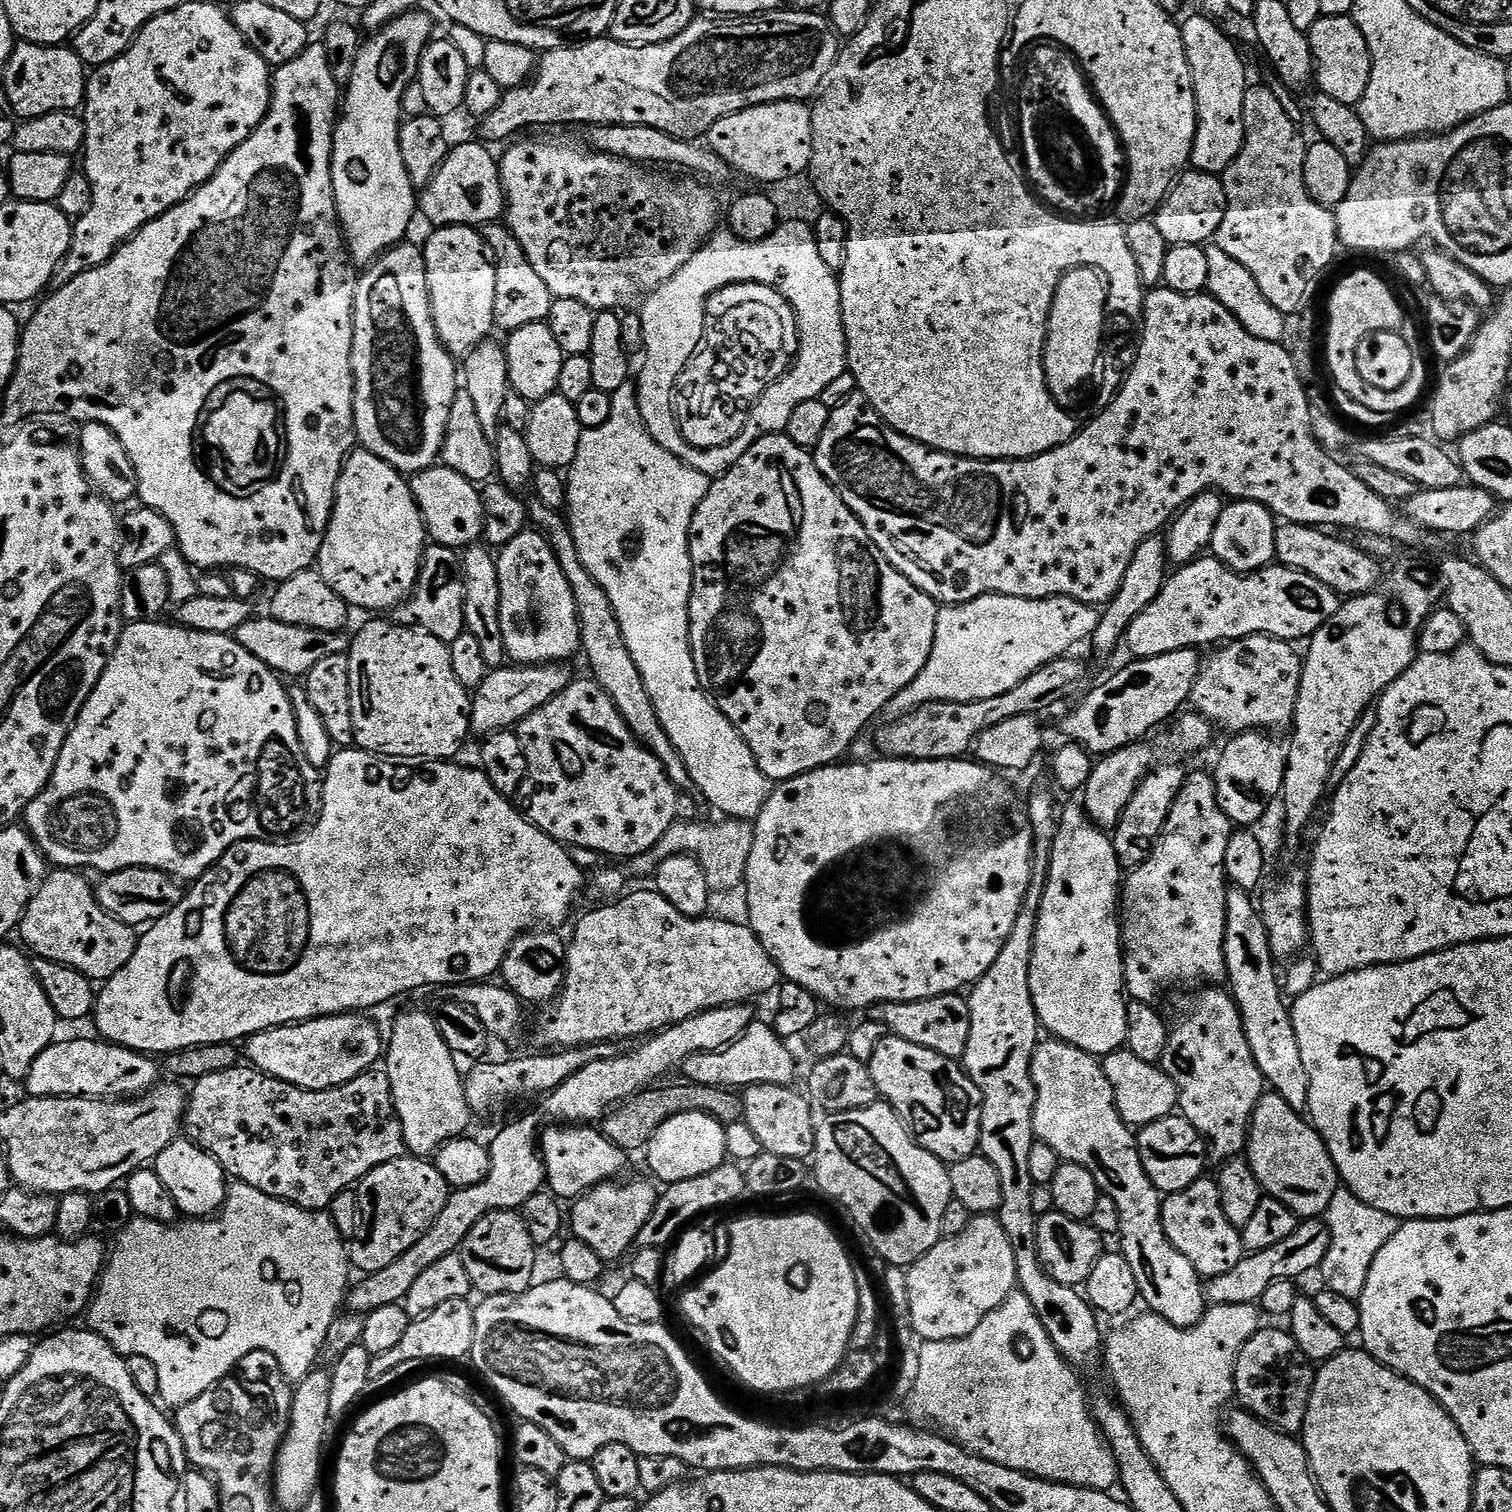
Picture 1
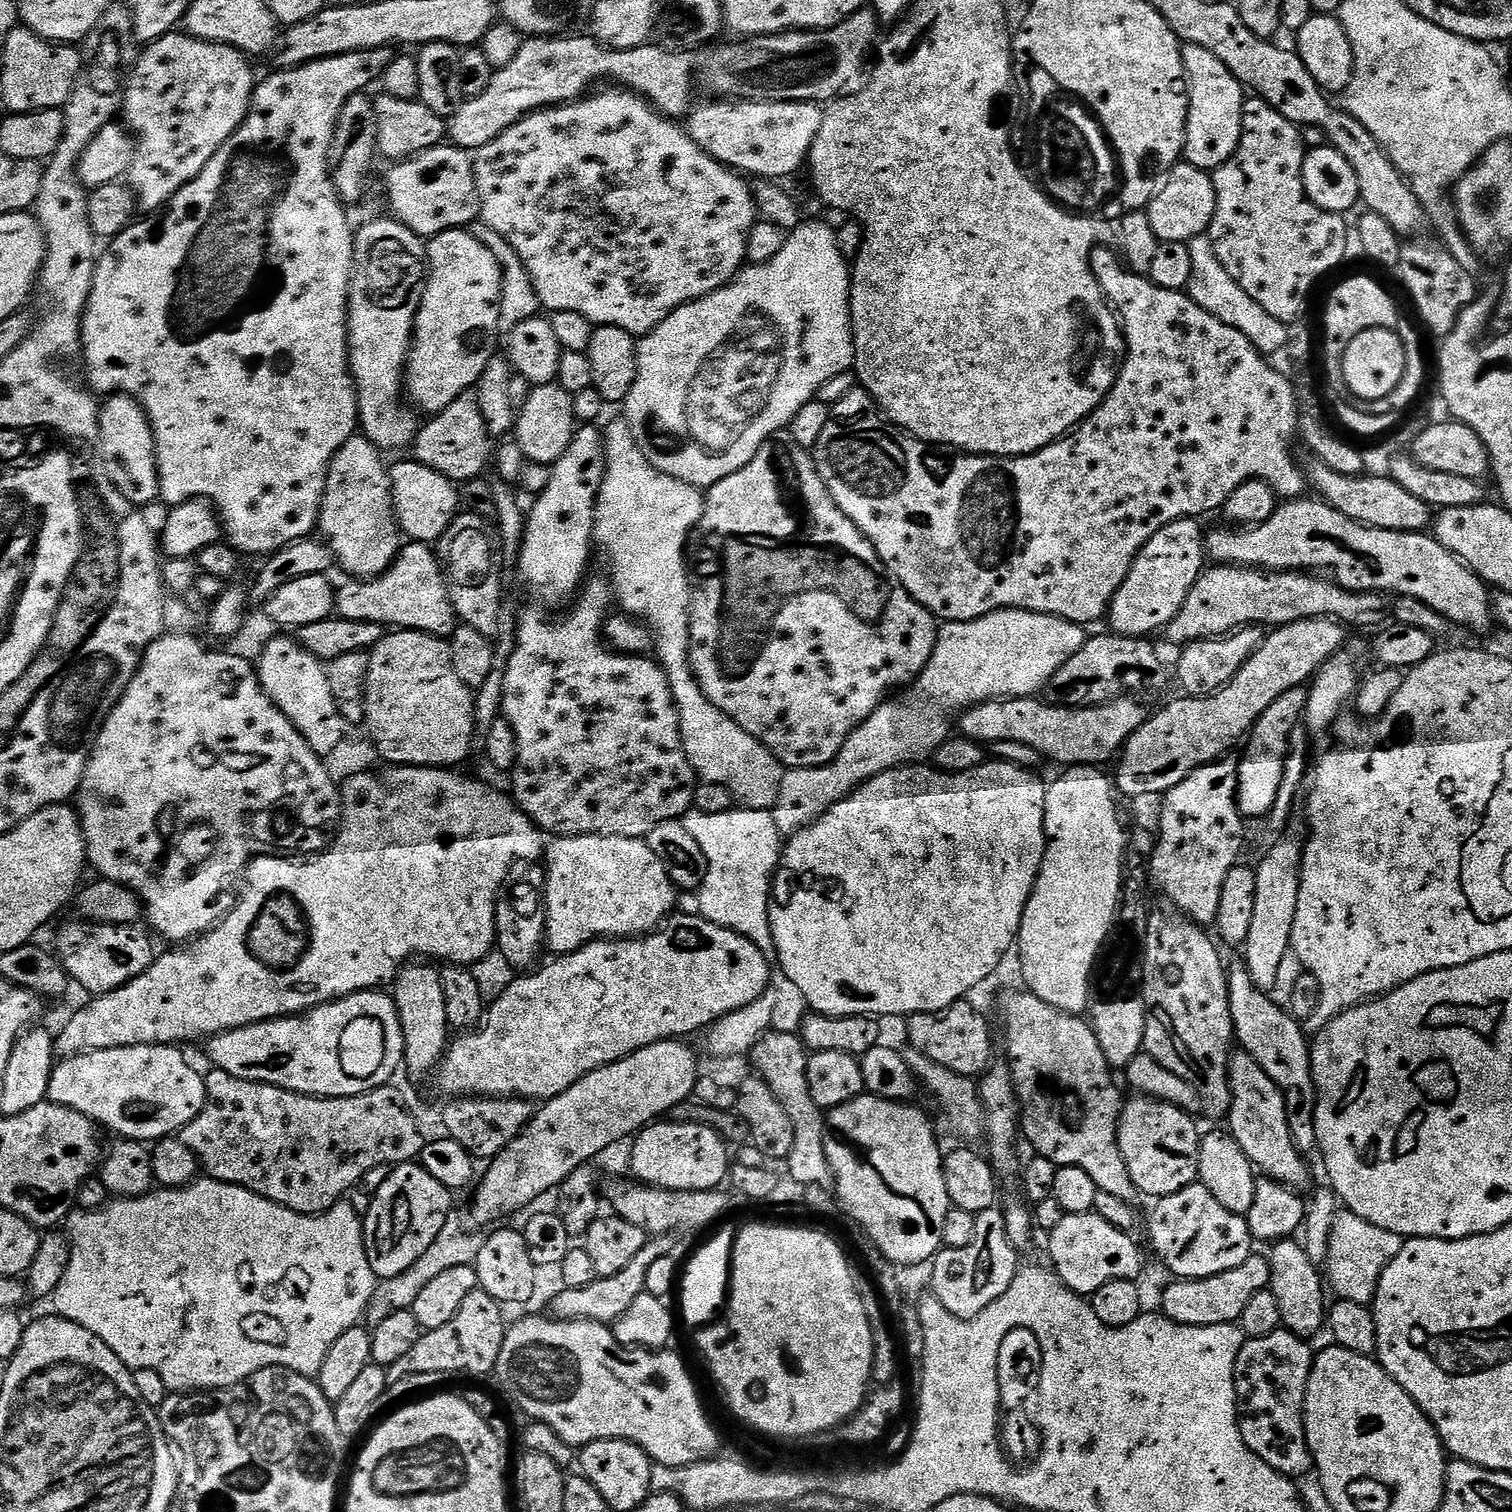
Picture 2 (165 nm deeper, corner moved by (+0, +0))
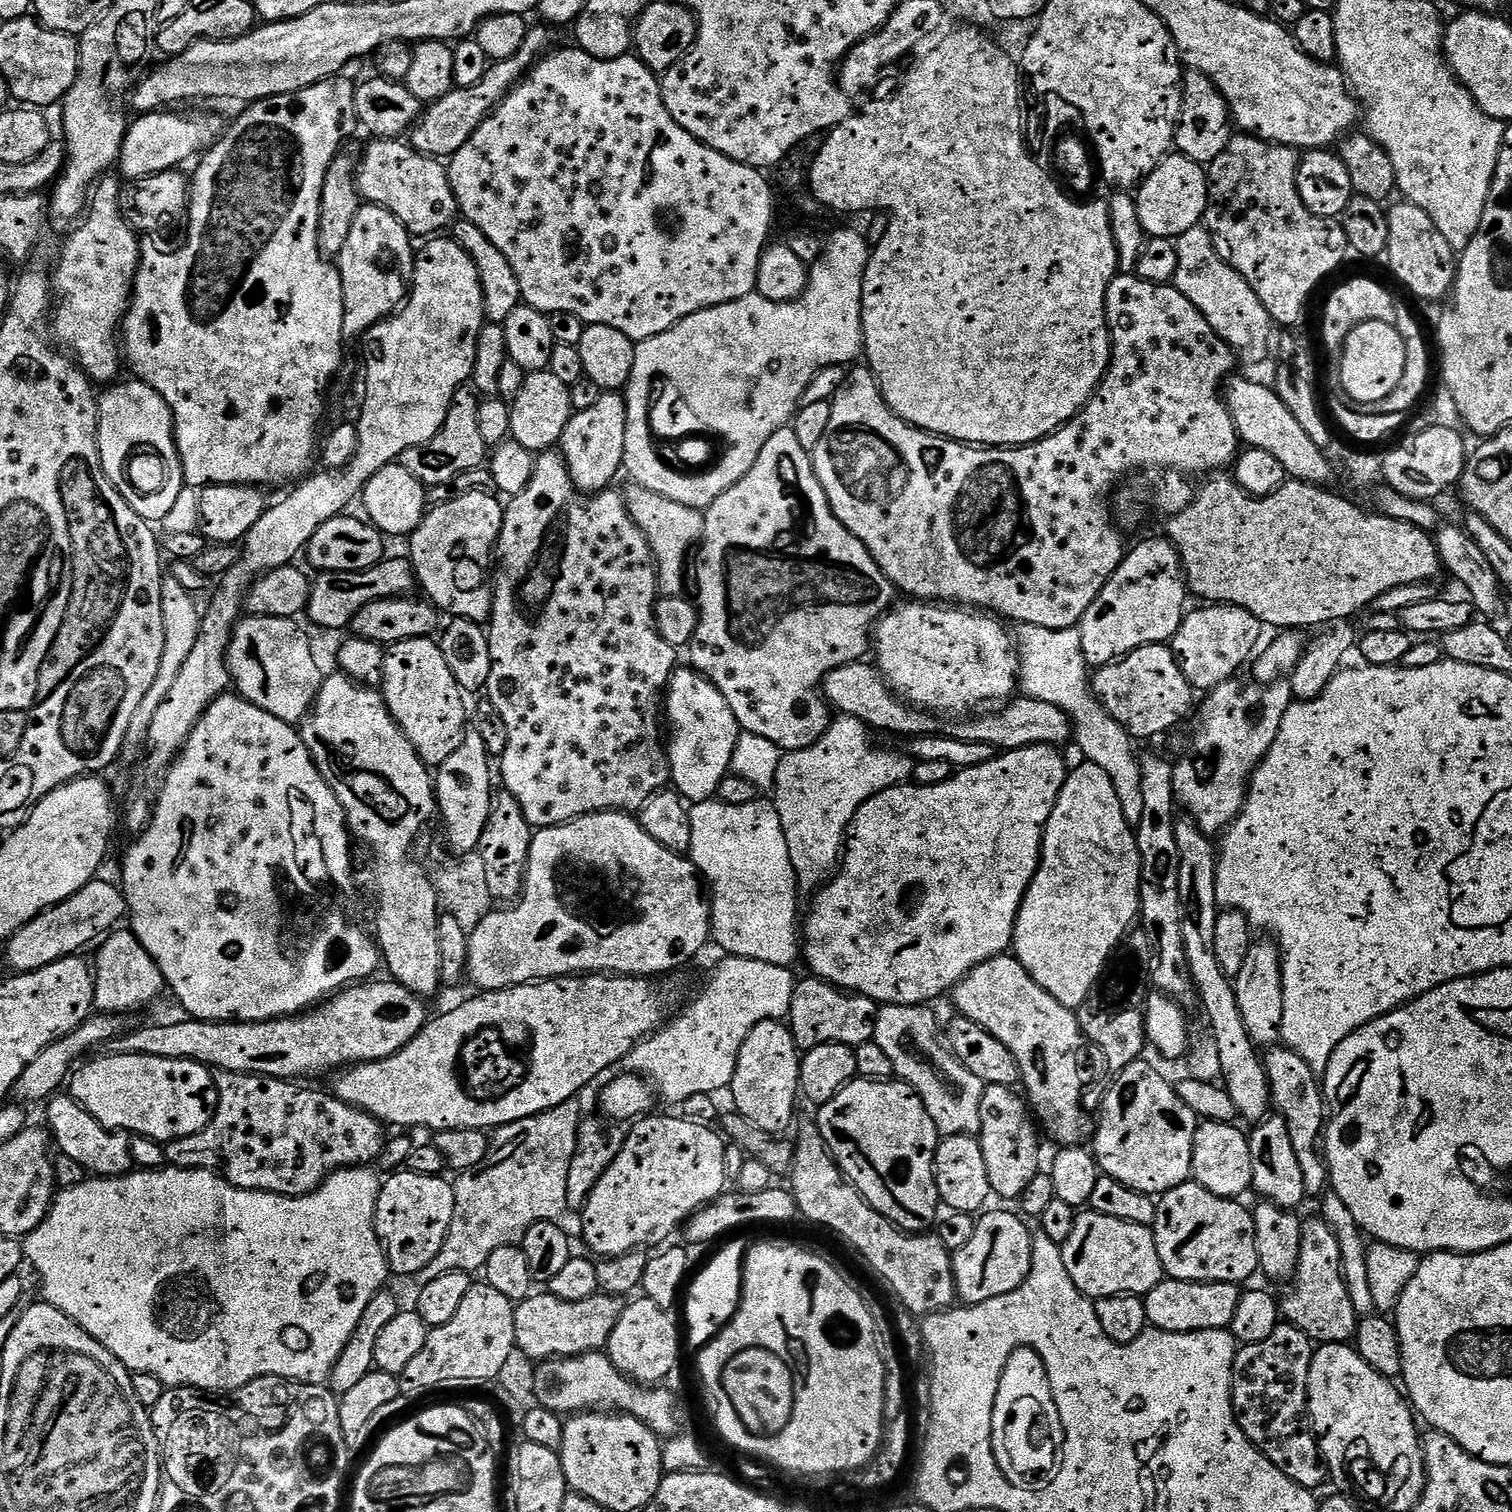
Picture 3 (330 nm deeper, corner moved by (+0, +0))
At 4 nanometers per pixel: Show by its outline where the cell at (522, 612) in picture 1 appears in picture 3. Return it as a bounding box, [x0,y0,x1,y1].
[558,391,627,494]

